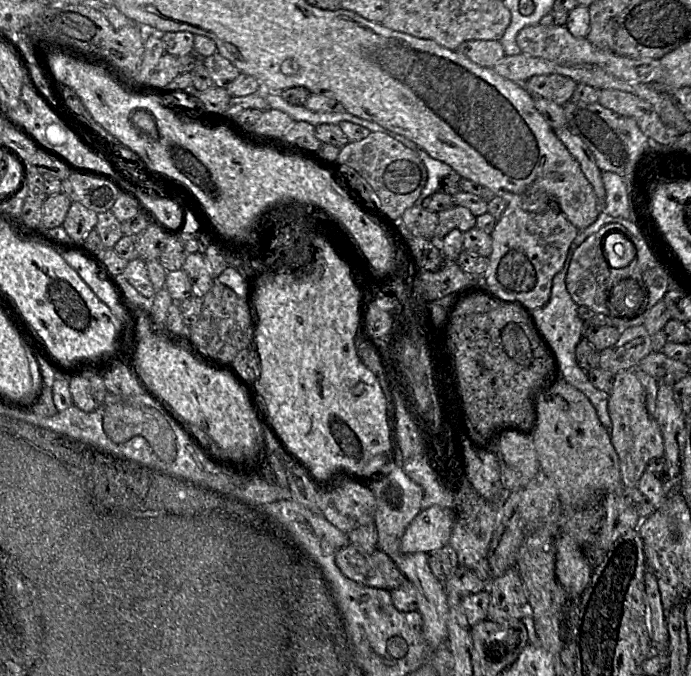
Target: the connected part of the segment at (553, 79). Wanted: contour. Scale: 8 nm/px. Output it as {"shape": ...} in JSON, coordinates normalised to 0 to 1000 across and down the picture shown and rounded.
{"shape":[[[809,109],[776,111],[757,126],[770,143],[793,146],[815,157],[826,148],[836,123]]]}

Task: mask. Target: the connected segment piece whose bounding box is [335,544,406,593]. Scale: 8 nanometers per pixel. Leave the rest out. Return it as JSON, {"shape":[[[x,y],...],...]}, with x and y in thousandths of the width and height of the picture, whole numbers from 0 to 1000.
{"shape":[[[505,805],[488,817],[485,828],[502,855],[528,867],[566,877],[588,859],[566,825],[547,812],[533,818]]]}

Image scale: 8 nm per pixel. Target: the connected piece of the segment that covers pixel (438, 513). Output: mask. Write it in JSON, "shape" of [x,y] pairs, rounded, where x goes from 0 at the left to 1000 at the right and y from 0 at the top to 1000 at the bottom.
{"shape":[[[624,749],[609,754],[588,783],[579,812],[586,820],[622,818],[645,808],[660,772],[656,753]]]}

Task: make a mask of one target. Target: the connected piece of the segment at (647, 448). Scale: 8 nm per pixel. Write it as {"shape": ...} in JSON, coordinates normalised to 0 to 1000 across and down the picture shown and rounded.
{"shape":[[[904,547],[889,555],[887,574],[880,589],[880,609],[886,623],[883,649],[896,676],[900,717],[904,723],[915,723],[935,697],[938,683],[962,672],[957,635],[936,607],[933,577],[923,564],[919,547]]]}

